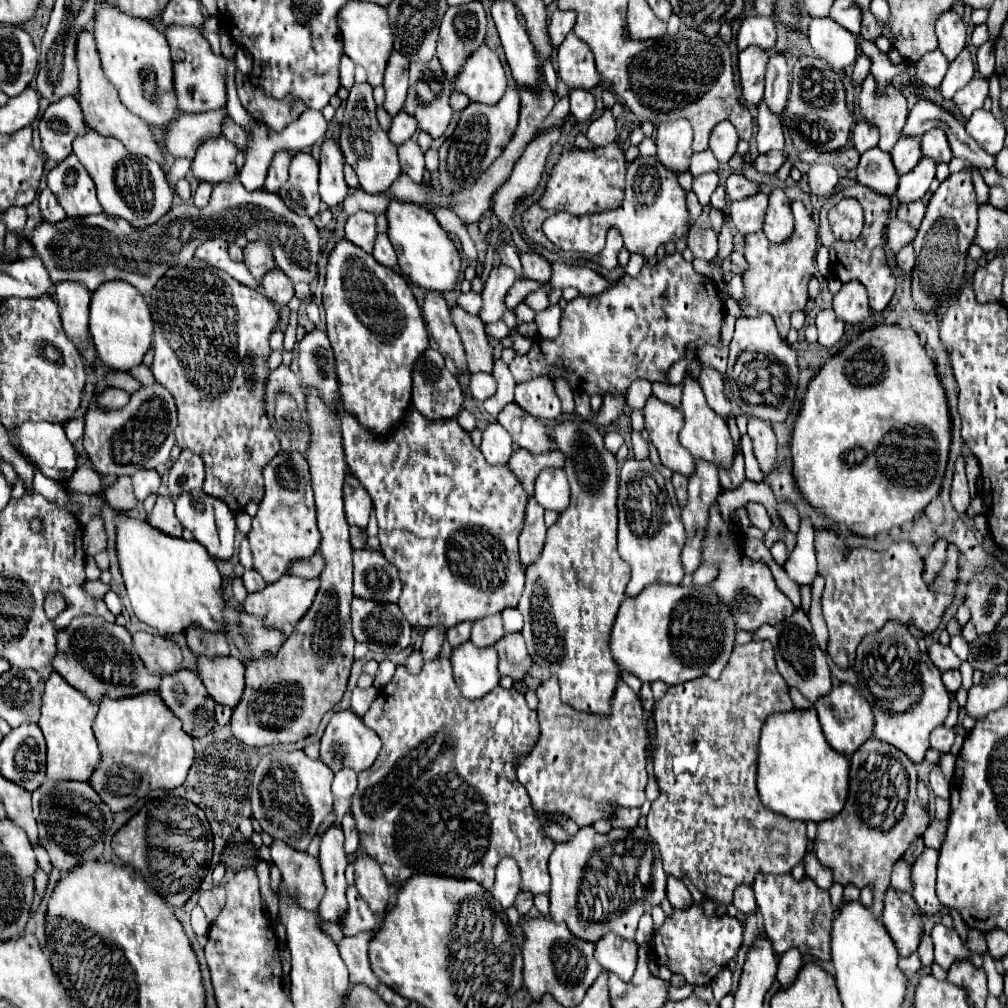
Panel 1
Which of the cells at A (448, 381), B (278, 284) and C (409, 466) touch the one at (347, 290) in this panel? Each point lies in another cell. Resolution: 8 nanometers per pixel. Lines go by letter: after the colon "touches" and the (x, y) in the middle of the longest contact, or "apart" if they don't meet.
A: touches (412, 375)
B: apart
C: touches (371, 430)

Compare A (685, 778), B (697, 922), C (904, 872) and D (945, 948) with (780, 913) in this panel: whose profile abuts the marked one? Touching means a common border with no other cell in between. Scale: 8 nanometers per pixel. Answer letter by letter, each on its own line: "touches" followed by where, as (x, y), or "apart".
A: touches (768, 874)
B: apart
C: apart
D: apart

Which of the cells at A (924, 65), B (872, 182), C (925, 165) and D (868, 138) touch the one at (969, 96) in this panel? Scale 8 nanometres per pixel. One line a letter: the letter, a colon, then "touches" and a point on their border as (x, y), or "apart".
A: apart
B: apart
C: apart
D: apart

